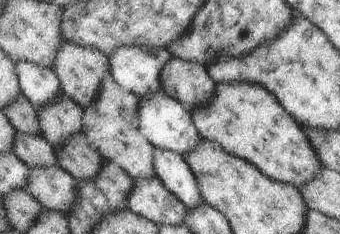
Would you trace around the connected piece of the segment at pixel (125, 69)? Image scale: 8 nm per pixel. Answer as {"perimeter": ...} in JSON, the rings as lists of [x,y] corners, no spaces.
{"perimeter":[[[122,45],[107,57],[115,80],[126,90],[146,99],[150,94],[163,91],[160,71],[173,55],[167,48]]]}

